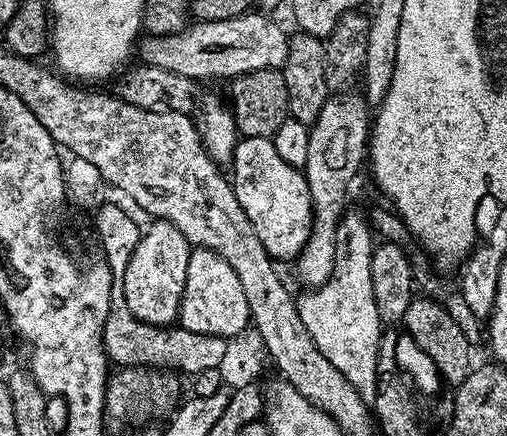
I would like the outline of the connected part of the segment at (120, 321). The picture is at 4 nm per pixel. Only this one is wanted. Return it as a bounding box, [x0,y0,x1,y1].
[103,282,227,376]

